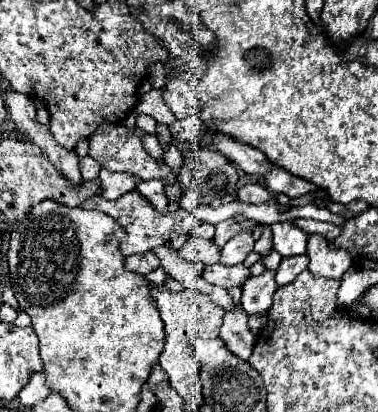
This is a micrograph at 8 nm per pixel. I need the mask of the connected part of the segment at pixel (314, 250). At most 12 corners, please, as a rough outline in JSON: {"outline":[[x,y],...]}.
{"outline":[[309,234],[309,272],[341,278],[353,264],[345,248]]}

